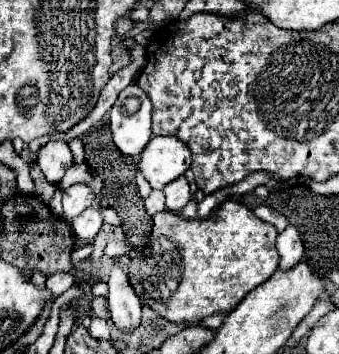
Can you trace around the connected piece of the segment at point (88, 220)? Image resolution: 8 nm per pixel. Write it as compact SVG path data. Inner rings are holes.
M88 207L82 215L78 215L76 219L68 219L68 217L64 217L70 225L72 225L72 229L74 229L74 233L78 235L78 239L82 241L82 243L90 243L90 241L94 241L94 237L98 235L98 231L100 231L100 227L102 227L102 217L92 209L92 207Z

